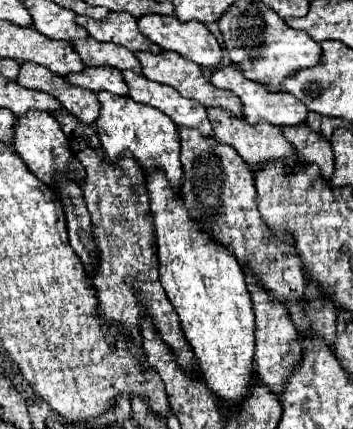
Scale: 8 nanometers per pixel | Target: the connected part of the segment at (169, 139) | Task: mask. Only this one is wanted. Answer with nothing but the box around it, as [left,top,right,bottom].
[96,92,182,188]

